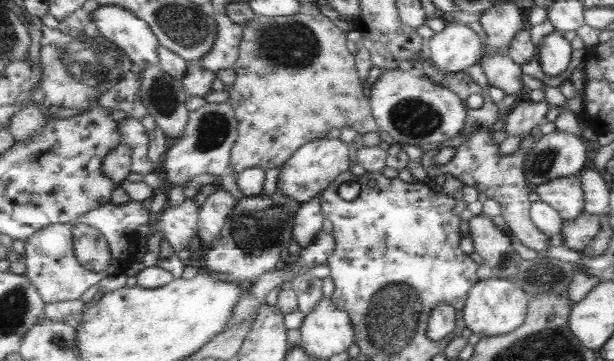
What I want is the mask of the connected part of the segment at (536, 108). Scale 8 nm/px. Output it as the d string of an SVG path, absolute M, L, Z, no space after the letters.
M519 99L511 106L511 111L506 117L504 130L507 136L521 134L526 136L535 132L536 126L544 121L544 116L550 106L543 99L532 102L530 99Z

